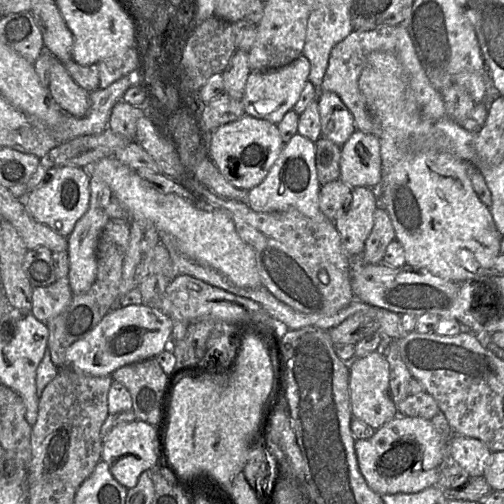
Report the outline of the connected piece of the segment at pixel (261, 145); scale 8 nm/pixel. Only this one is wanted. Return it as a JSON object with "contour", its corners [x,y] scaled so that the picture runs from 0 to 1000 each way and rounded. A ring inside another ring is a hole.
{"contour":[[[486,226],[478,234],[444,246],[401,270],[407,315],[425,325],[437,345],[464,371],[496,377],[514,367],[550,317],[563,282],[548,246]]]}

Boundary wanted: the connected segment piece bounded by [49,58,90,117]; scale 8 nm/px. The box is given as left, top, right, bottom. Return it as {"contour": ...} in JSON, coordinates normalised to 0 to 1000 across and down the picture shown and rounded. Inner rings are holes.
{"contour":[[[113,115],[101,125],[97,181],[127,222],[165,232],[177,220],[179,183],[143,157],[127,125]]]}

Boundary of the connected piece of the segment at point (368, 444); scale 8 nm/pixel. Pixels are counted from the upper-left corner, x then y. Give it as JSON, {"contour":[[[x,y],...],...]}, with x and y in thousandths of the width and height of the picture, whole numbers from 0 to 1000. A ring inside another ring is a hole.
{"contour":[[[794,825],[746,851],[732,871],[704,873],[710,925],[728,962],[752,982],[784,978],[827,978],[867,958],[875,942],[875,919],[887,903],[887,873],[881,873],[853,833]]]}

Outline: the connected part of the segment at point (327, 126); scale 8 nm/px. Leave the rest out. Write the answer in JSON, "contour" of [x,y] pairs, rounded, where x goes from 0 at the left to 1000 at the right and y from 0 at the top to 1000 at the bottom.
{"contour":[[[635,183],[629,200],[637,240],[637,272],[679,290],[706,260],[696,222],[663,183]]]}

